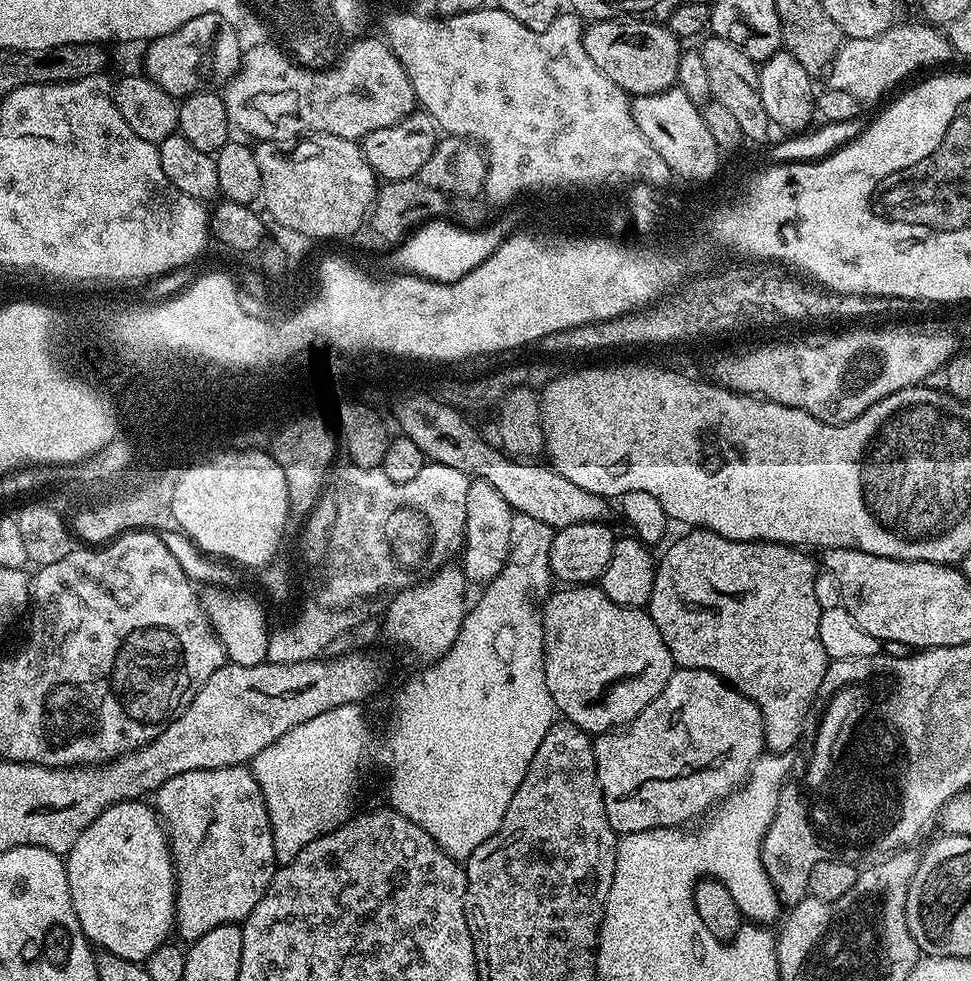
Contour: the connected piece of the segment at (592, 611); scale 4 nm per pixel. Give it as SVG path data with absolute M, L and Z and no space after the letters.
M598 586L561 589L542 604L544 673L555 711L589 734L623 729L670 682L674 661L664 635L644 608L618 606Z

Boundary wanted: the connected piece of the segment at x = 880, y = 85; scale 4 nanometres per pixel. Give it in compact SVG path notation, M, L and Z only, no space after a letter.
M919 23L895 24L874 38L845 39L827 69L827 87L847 90L862 104L868 104L880 99L912 72L924 66L942 64L952 58L954 53L947 35L933 25Z

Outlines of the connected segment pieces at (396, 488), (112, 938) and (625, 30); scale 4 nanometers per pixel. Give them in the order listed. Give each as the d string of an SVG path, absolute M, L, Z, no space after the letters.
M426 462L410 482L394 482L394 478L386 478L383 467L344 464L331 471L315 507L305 519L305 533L300 540L302 560L314 580L310 588L320 592L322 604L341 604L349 596L375 592L378 588L395 587L401 592L445 567L451 561L448 559L461 551L466 526L466 490L470 483L462 470Z
M139 799L122 800L119 804L112 804L98 818L94 818L94 822L90 822L90 826L86 826L86 830L82 830L78 842L74 842L74 846L68 851L66 857L74 914L78 914L78 922L82 926L84 937L88 939L88 943L99 951L116 954L118 958L137 962L147 960L150 954L154 954L154 950L158 950L158 946L169 943L171 936L168 935L173 935L176 918L176 870L172 866L172 850L168 847L168 838L155 807L151 803L144 803L148 802Z
M617 18L615 20L594 20L585 27L584 49L590 54L590 62L610 78L622 91L628 93L629 97L649 96L658 94L673 87L678 78L678 62L682 44L678 37L660 22L653 22L643 18Z

